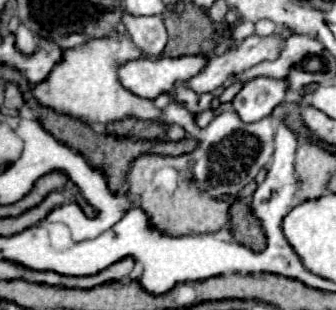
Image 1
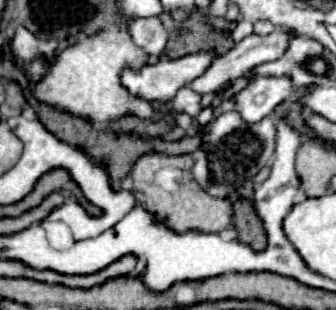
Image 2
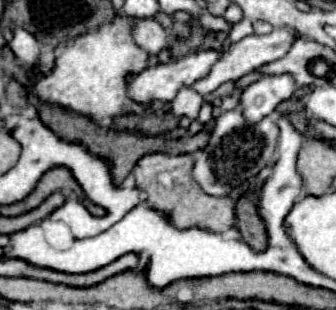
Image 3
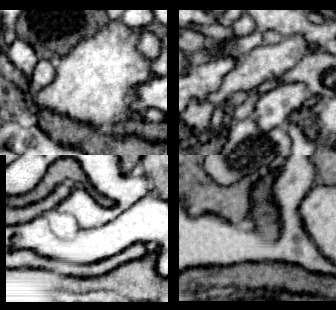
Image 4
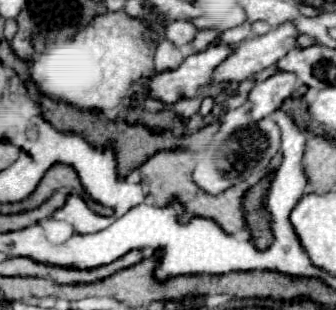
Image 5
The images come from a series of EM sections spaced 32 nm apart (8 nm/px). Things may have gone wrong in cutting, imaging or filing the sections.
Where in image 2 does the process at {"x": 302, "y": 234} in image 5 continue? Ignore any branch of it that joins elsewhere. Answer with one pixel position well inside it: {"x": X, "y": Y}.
{"x": 335, "y": 235}

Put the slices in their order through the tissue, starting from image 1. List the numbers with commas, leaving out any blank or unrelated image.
1, 2, 3, 4, 5

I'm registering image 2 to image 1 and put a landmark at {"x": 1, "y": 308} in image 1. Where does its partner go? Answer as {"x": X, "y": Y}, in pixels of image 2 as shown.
{"x": 1, "y": 308}

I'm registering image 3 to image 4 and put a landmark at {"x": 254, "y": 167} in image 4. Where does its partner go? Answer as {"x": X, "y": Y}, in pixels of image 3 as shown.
{"x": 243, "y": 177}

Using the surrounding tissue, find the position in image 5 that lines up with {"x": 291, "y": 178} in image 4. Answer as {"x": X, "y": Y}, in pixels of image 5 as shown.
{"x": 280, "y": 188}

